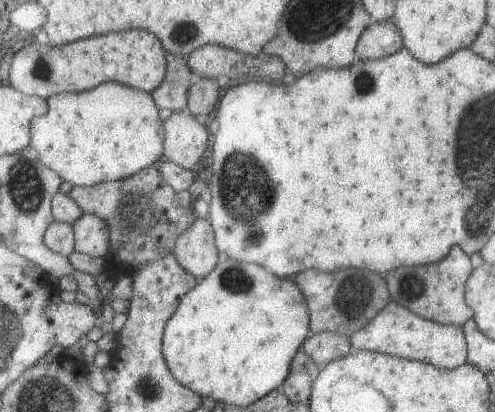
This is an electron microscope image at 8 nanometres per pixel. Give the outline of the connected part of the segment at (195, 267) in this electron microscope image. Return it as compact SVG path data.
M197 218L178 238L173 255L178 259L178 264L189 272L198 281L203 279L219 263L219 251L216 248L214 229L207 218Z

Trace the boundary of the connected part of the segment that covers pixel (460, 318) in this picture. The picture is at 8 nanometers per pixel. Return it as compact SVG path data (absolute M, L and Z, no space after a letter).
M452 246L450 254L440 262L424 266L412 266L412 268L398 268L398 270L387 272L384 277L387 280L387 287L392 301L396 301L422 318L443 325L458 325L462 327L468 319L473 318L473 310L465 301L465 286L472 271L470 256L466 256L466 252L460 246Z

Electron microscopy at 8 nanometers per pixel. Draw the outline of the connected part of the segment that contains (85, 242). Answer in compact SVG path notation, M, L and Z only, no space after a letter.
M84 214L74 224L76 250L93 257L103 257L112 244L109 224L98 215Z

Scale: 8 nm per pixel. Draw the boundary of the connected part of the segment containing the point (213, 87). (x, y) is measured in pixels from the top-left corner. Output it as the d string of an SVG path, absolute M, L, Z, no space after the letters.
M201 77L190 87L187 111L196 118L208 121L210 112L220 100L220 89L216 78Z

